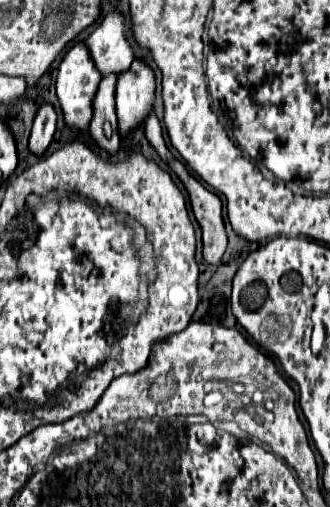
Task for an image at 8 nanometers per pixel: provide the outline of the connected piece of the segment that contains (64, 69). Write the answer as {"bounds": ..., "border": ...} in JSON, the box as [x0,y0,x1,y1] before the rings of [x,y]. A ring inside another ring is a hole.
{"bounds":[57,42,101,132],"border":[[[79,42],[65,54],[65,58],[57,70],[57,98],[59,98],[63,116],[65,116],[65,124],[69,128],[77,128],[79,132],[89,130],[89,122],[93,118],[93,98],[97,94],[99,82],[101,82],[101,76],[99,76],[99,72],[95,72],[95,64],[93,64],[85,44]]]}

